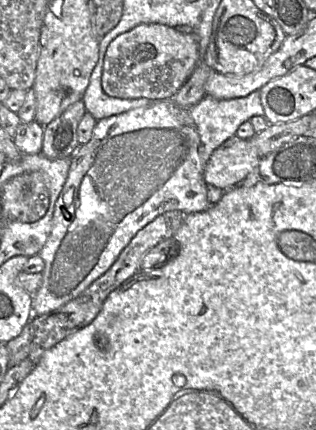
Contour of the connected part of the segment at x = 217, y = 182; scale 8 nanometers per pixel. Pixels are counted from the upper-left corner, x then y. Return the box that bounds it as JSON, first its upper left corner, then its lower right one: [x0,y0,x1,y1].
[203,136,260,190]

